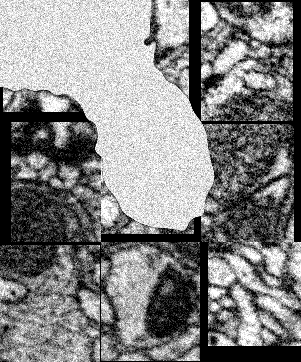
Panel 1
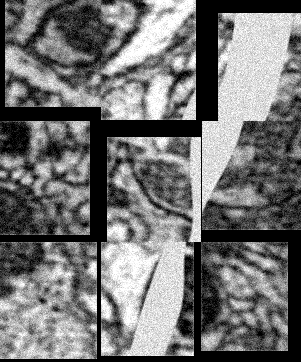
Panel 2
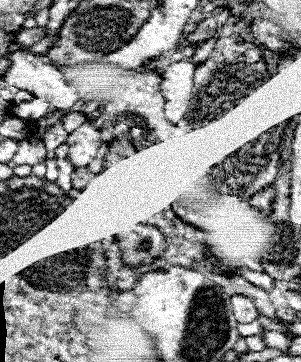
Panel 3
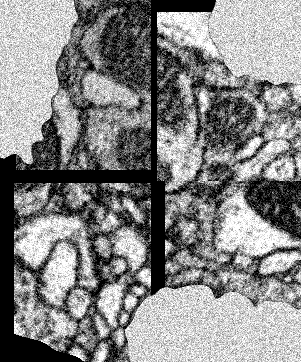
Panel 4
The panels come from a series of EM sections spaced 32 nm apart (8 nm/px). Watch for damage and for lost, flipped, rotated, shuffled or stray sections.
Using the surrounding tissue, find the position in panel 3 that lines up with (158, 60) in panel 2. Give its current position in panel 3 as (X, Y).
(170, 51)

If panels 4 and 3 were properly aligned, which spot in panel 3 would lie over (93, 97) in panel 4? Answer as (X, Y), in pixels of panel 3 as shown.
(168, 80)

